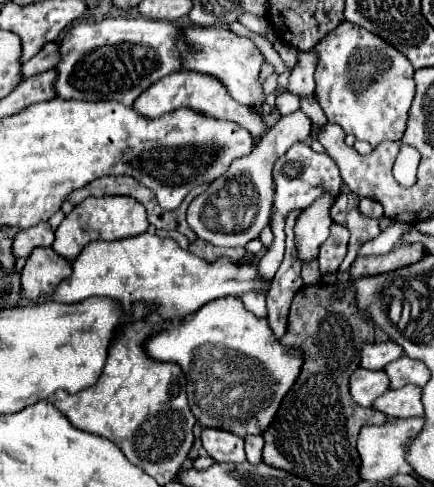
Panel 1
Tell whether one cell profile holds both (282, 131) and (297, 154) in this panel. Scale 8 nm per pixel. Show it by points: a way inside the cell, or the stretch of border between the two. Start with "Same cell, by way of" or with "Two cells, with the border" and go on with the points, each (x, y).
Two cells, with the border (272, 214), (275, 195), (272, 177), (274, 163), (292, 145), (301, 142), (309, 143)

